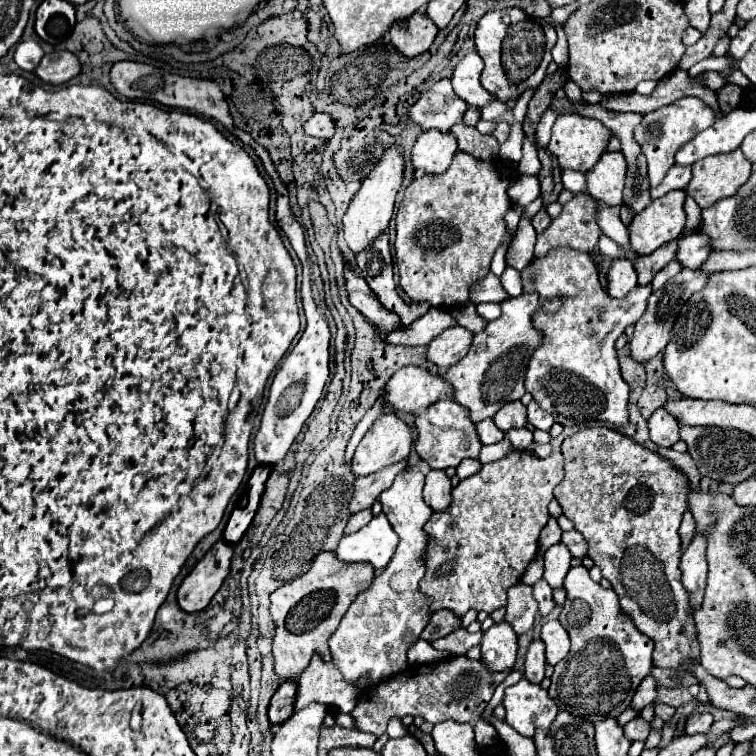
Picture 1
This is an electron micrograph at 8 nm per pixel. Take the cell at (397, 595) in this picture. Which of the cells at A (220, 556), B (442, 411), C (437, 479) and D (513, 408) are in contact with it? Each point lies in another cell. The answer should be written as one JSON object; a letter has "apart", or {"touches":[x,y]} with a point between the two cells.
{"A":"apart","B":{"touches":[427,463]},"C":{"touches":[422,492]},"D":"apart"}

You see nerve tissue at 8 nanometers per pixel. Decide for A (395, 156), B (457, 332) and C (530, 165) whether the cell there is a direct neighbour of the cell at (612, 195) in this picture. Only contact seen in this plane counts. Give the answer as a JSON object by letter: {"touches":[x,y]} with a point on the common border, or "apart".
{"A":"apart","B":"apart","C":"apart"}

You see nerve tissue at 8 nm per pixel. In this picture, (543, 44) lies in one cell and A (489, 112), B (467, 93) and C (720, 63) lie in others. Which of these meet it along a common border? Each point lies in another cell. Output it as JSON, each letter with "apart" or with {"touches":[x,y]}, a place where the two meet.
{"A":{"touches":[499,101]},"B":{"touches":[481,73]},"C":"apart"}

